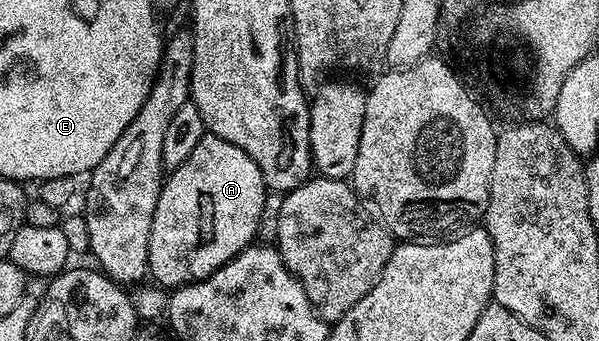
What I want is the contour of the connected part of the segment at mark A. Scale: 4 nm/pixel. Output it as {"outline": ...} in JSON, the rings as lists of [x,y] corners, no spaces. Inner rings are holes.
{"outline":[[[206,133],[202,141],[198,141],[194,153],[190,153],[190,157],[186,157],[186,161],[182,161],[182,165],[163,180],[148,242],[151,278],[156,278],[153,280],[161,288],[175,289],[210,277],[210,273],[226,265],[240,251],[245,251],[257,238],[265,194],[264,178],[254,160],[238,149],[238,145],[230,145],[230,141],[222,141],[222,137]]]}

